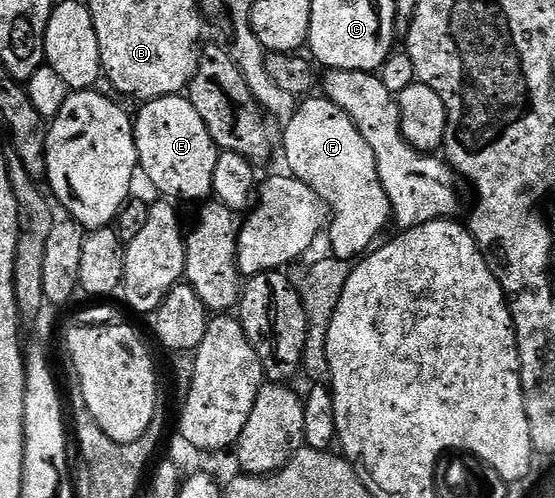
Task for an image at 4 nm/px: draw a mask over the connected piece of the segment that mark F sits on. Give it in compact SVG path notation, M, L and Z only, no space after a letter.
M307 97L296 106L294 117L283 130L283 151L287 154L290 174L316 191L329 208L329 231L334 258L355 261L372 250L375 238L391 219L391 202L381 185L377 161L366 135L360 131L351 116L347 115L326 97Z

